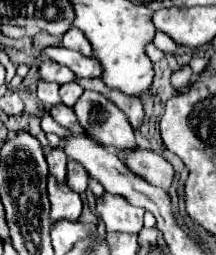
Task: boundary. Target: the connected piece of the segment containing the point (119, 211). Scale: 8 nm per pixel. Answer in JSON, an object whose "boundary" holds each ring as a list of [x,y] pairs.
{"boundary":[[[104,193],[98,199],[98,215],[104,221],[108,233],[122,231],[122,233],[138,235],[142,229],[144,211],[140,207],[128,205],[128,201],[120,197],[112,197],[110,193]]]}

